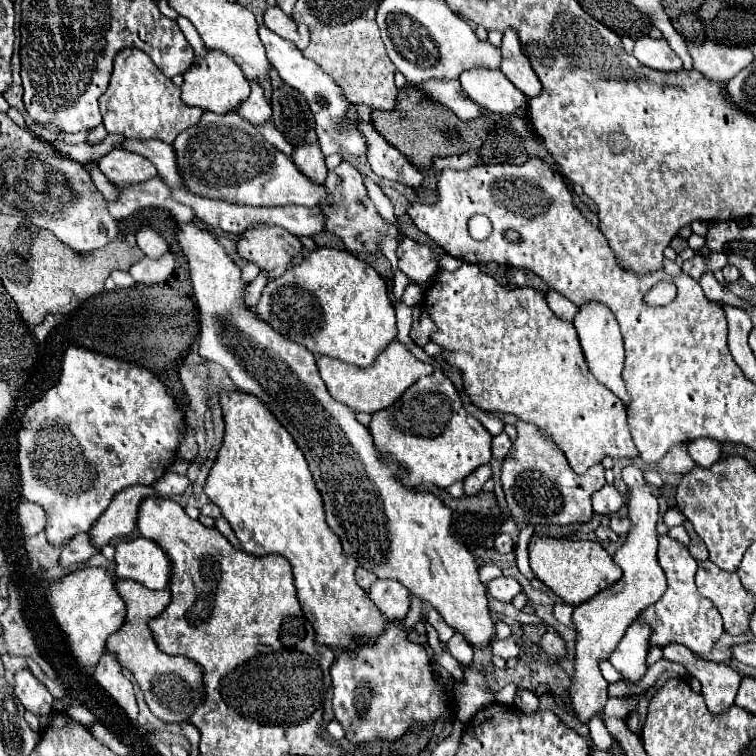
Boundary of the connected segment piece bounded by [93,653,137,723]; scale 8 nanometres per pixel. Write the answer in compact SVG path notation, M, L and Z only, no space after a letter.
M105 653L101 657L101 661L97 663L97 669L93 673L93 679L97 681L99 687L103 687L103 691L107 691L113 697L113 701L135 723L137 721L137 703L135 703L135 695L133 695L133 685L131 685L131 681L127 681L123 677L121 665L117 665L113 655Z

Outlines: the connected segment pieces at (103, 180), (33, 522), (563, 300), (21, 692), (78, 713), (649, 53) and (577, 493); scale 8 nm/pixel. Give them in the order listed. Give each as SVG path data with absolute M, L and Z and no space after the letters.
M84 164L84 169L90 174L93 183L95 183L95 187L105 195L105 199L109 199L109 201L111 201L111 199L113 199L113 201L117 199L119 193L117 193L117 189L115 189L115 185L101 173L96 165Z
M21 501L17 505L17 519L25 537L33 537L45 529L45 511L29 501Z
M553 289L547 293L547 303L549 303L549 307L553 309L553 313L555 313L559 319L563 319L563 321L573 321L573 317L575 317L577 311L579 311L577 305L573 305L567 297L563 297L561 293L557 293L557 291L553 291Z
M23 669L15 675L15 695L19 697L23 707L37 717L47 715L53 707L51 693L35 679L29 669Z
M73 707L73 709L67 709L67 715L69 715L71 719L75 719L75 721L79 721L81 725L89 725L89 723L97 721L95 715L91 715L91 711L89 711L87 707Z
M641 37L635 43L633 55L639 59L641 65L655 69L655 71L679 71L683 69L681 59L673 53L669 43L665 39L657 41L651 37Z
M519 421L515 427L519 437L501 465L503 493L515 525L523 529L525 525L571 525L589 521L593 517L591 495L605 485L603 465L593 465L587 473L577 475L557 445L549 437L541 437L537 427L525 421Z

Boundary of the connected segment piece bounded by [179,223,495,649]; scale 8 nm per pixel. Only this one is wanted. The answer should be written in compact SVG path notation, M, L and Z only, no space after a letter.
M187 223L179 229L179 243L189 261L193 291L201 313L199 355L207 361L219 363L235 381L239 391L255 395L259 401L263 401L295 439L309 463L317 489L323 495L327 525L341 539L343 551L357 559L359 565L373 571L379 579L397 579L403 583L411 595L437 609L445 623L461 633L471 647L489 647L491 639L495 637L495 625L487 605L487 589L479 579L473 555L449 531L449 509L445 509L445 505L441 505L433 493L417 493L401 485L395 477L399 471L397 465L393 465L393 469L389 469L389 465L381 465L381 459L373 449L369 429L355 419L355 413L347 405L335 401L329 395L325 383L317 373L315 355L301 345L285 341L285 337L271 329L271 325L263 325L261 319L253 317L251 309L241 305L243 289L247 287L241 281L241 269L231 261L231 257L223 251L211 233L195 227L193 223Z

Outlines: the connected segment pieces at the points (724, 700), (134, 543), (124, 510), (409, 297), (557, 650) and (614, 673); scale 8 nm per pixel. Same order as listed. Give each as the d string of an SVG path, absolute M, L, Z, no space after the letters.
M683 645L679 649L663 649L663 659L683 665L691 677L699 679L701 695L711 713L721 713L733 705L741 677L729 665L699 659Z
M137 537L115 547L115 573L119 579L133 579L147 589L167 589L169 569L169 559L151 539Z
M129 485L129 487L125 487L123 491L119 491L119 493L113 497L111 505L107 507L107 511L99 517L99 521L97 521L97 523L93 525L93 529L89 531L89 535L93 537L93 543L97 543L99 549L101 549L101 547L107 545L113 537L129 535L129 533L137 527L139 505L141 505L141 501L143 501L145 497L161 497L161 495L155 491L153 485L149 485L149 487L147 487L147 485Z
M409 283L407 289L405 289L405 293L403 293L403 301L407 305L417 305L423 299L423 293L421 291L423 291L421 287L417 287L415 283Z
M547 631L541 637L541 649L547 655L551 655L555 661L557 661L557 657L563 657L565 655L565 643L563 643L563 639L555 631Z
M603 661L603 663L601 663L601 673L603 673L603 677L607 679L607 683L617 683L617 681L621 681L621 673L619 673L615 667L611 667L609 661Z

